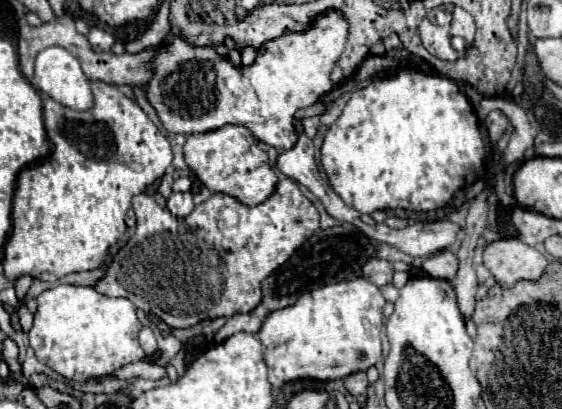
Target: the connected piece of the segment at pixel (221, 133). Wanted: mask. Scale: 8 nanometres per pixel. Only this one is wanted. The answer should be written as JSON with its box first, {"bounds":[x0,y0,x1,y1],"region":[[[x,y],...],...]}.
{"bounds":[183,125,277,205],"region":[[[225,125],[209,133],[193,133],[187,137],[183,153],[187,167],[211,193],[225,193],[245,205],[259,205],[275,191],[277,175],[269,165],[267,153],[257,147],[247,127]]]}

